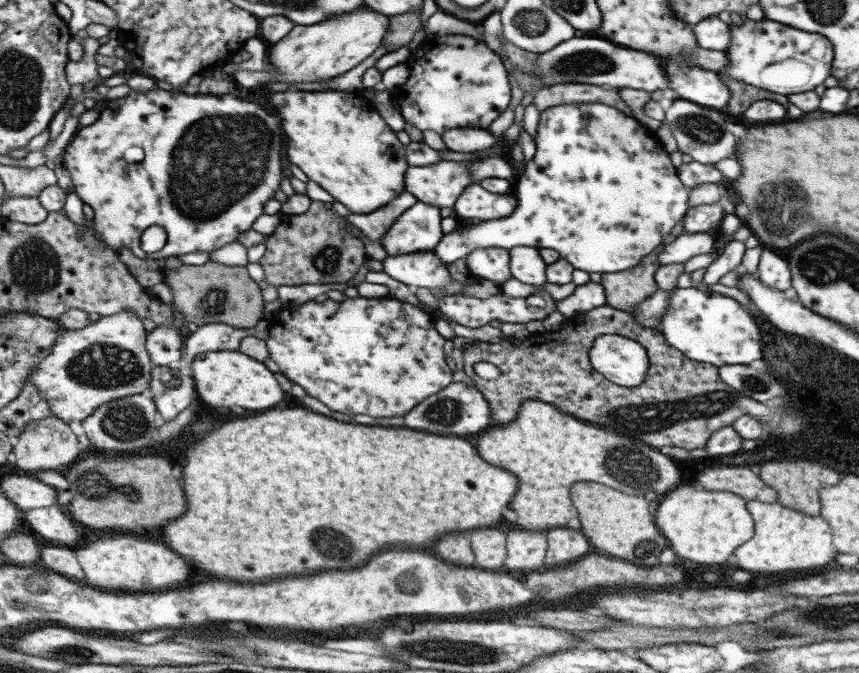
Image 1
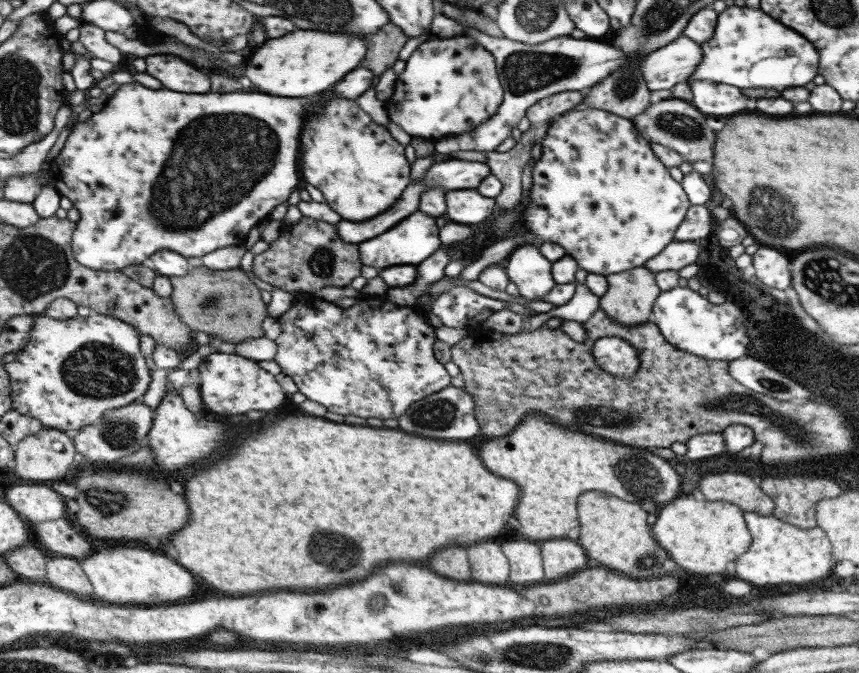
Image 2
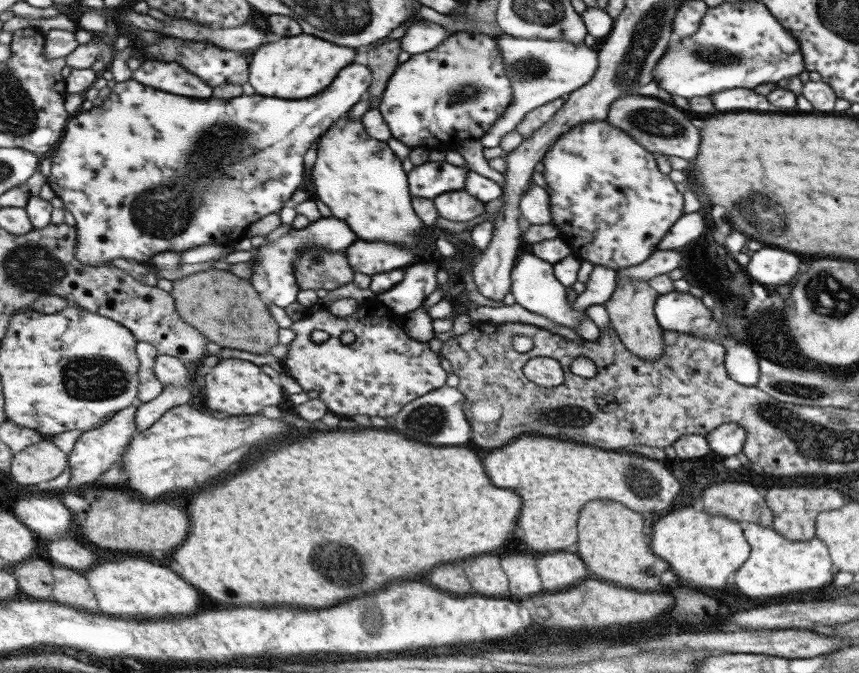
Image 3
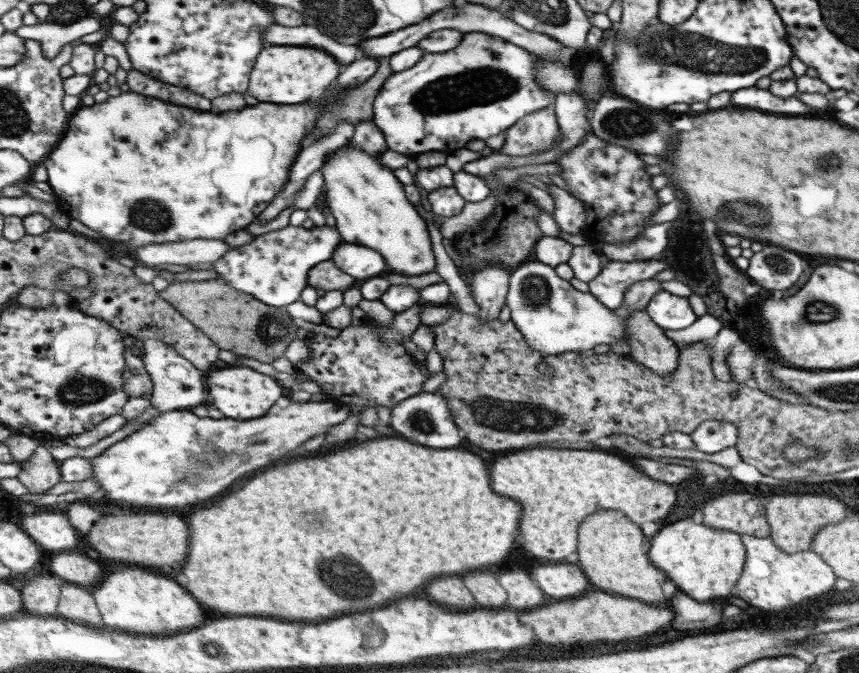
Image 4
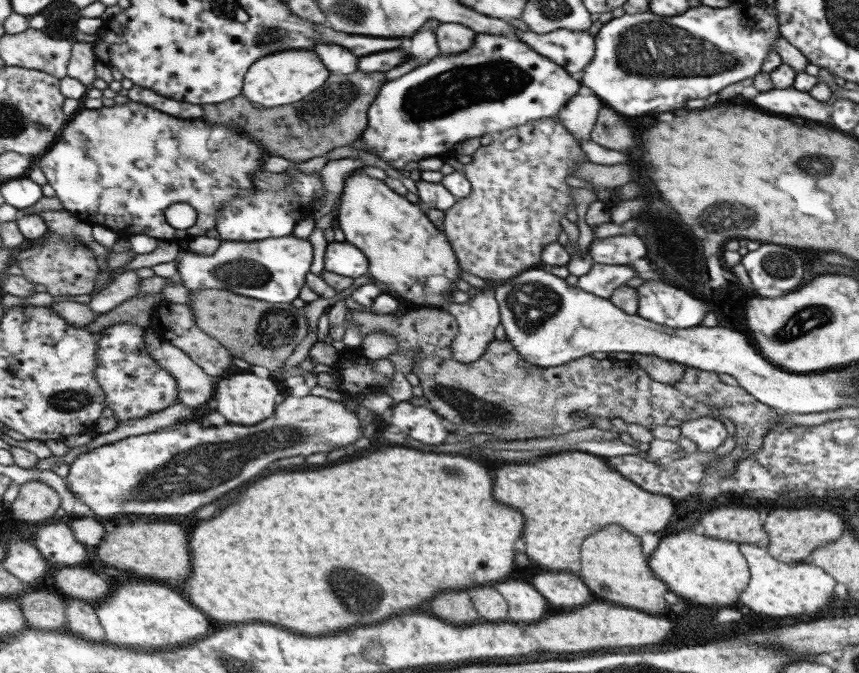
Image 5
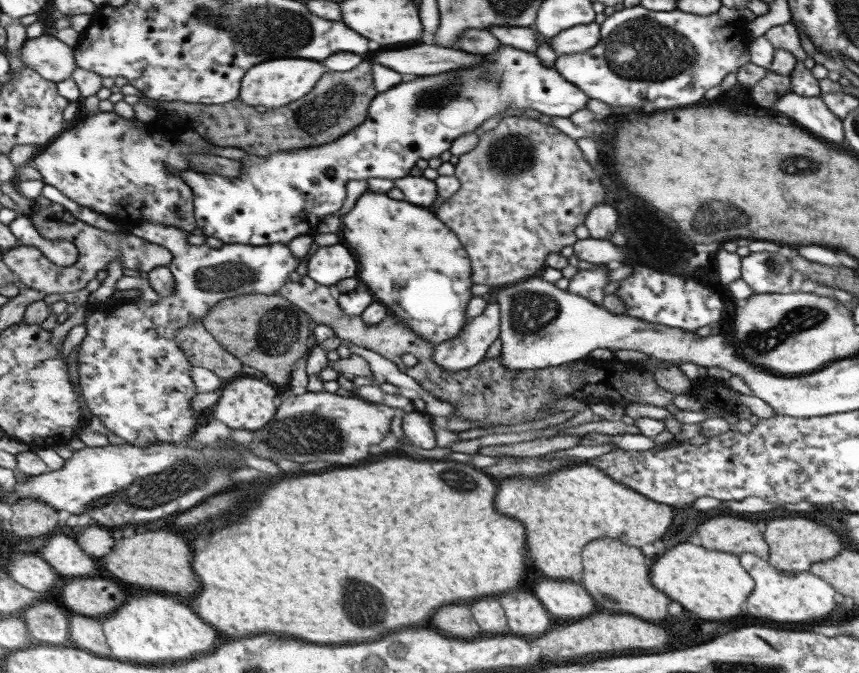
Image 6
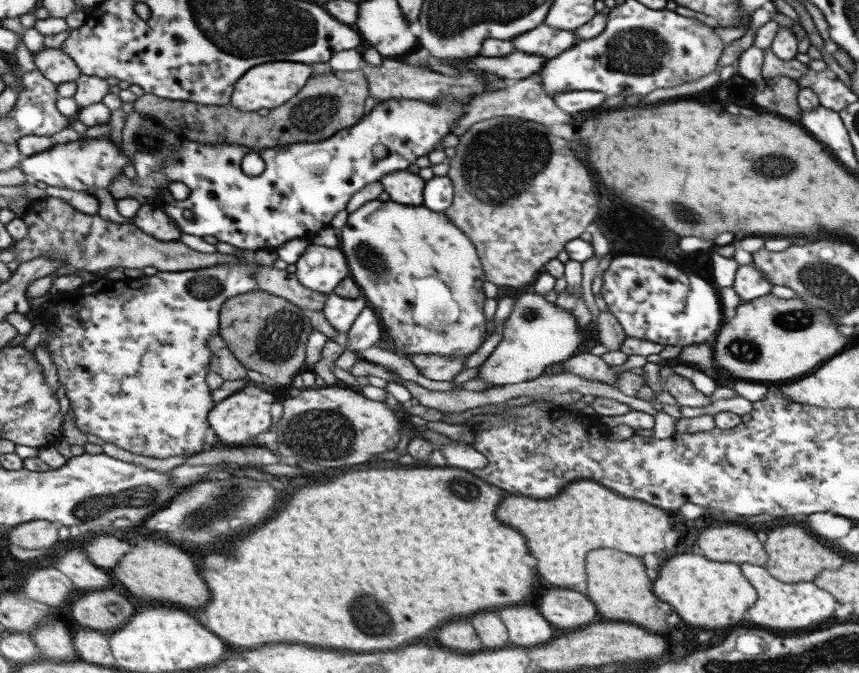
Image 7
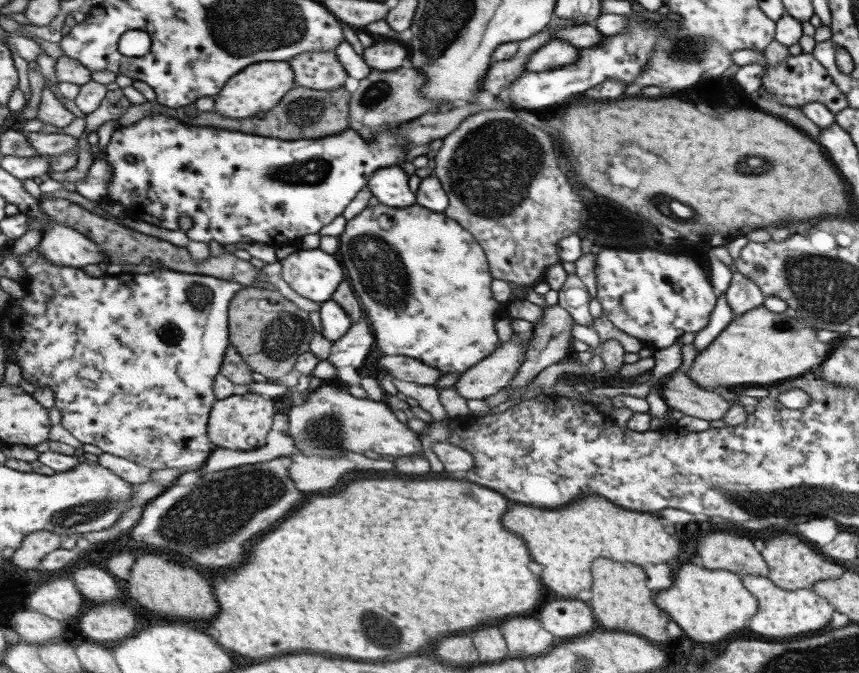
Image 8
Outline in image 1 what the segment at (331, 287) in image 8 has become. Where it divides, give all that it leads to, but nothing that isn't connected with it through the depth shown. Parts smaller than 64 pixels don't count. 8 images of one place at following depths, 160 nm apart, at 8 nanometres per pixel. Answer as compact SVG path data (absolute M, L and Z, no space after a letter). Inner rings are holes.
M417 201L388 228L379 244L389 256L432 251L441 240L440 208Z

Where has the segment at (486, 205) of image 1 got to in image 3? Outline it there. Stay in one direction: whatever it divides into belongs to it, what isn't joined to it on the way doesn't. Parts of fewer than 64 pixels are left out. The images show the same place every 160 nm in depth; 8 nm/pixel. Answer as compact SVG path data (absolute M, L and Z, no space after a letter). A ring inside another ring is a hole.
M464 190L444 192L432 198L432 201L438 216L453 222L467 222L484 212L484 203Z

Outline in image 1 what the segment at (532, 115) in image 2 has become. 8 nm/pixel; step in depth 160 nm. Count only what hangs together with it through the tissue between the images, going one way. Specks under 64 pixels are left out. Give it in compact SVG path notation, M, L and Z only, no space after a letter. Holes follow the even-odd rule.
M564 82L543 87L534 92L532 104L537 107L539 114L547 110L551 105L571 104L571 103L601 103L611 106L617 102L618 89L606 89L601 85L585 83Z

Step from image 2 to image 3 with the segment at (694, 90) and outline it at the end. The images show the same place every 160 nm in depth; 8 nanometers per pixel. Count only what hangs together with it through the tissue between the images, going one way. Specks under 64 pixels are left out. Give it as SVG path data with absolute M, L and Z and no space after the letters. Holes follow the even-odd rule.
M723 90L711 94L711 104L717 112L737 112L737 110L757 110L757 112L769 112L773 106L759 94L753 94L751 90Z

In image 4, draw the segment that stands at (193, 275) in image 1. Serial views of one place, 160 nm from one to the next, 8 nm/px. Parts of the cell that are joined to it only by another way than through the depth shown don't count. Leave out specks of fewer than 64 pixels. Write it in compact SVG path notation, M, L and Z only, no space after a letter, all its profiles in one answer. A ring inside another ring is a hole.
M223 280L169 282L165 289L159 291L159 296L178 308L183 317L187 317L187 320L193 322L203 333L210 336L220 349L230 351L232 354L251 356L251 358L271 364L271 362L285 356L289 344L297 340L295 333L299 326L293 322L295 319L287 313L286 307L277 308L265 304L253 295L236 289L234 286L229 286L229 284L223 284Z

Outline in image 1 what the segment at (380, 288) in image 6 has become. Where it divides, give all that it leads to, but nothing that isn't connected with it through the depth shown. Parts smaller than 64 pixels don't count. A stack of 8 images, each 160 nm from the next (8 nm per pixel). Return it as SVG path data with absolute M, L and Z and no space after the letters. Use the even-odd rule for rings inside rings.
M335 91L277 92L271 96L281 118L282 130L287 132L287 160L304 172L312 181L326 190L337 202L353 214L367 214L390 203L403 192L403 175L407 170L404 145L398 141L373 105L360 93Z

